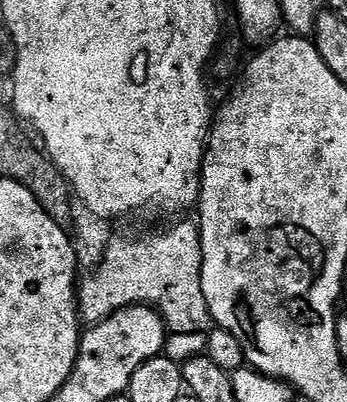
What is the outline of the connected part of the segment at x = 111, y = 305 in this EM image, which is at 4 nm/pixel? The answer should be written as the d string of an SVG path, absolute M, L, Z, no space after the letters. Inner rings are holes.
M184 221L181 225L172 225L161 233L140 233L137 237L113 236L108 245L106 259L91 270L88 278L78 285L78 312L85 322L104 321L119 309L128 305L151 305L164 318L165 326L176 333L207 334L214 322L210 315L210 307L206 303L206 295L200 290L200 230L195 224ZM97 285L104 293L88 293Z

